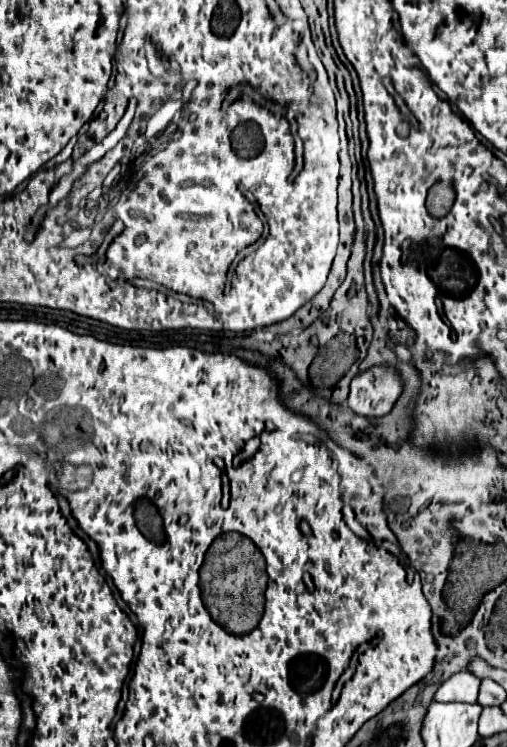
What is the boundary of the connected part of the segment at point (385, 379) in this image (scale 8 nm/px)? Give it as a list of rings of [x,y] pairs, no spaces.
[[[372,367],[352,379],[346,405],[356,415],[382,417],[390,413],[400,393],[402,381],[394,369]]]

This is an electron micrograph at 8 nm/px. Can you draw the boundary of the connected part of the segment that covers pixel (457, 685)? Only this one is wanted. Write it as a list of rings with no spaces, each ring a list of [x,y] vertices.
[[[456,673],[436,691],[436,701],[462,701],[462,703],[478,703],[478,687],[480,679],[472,673]]]

